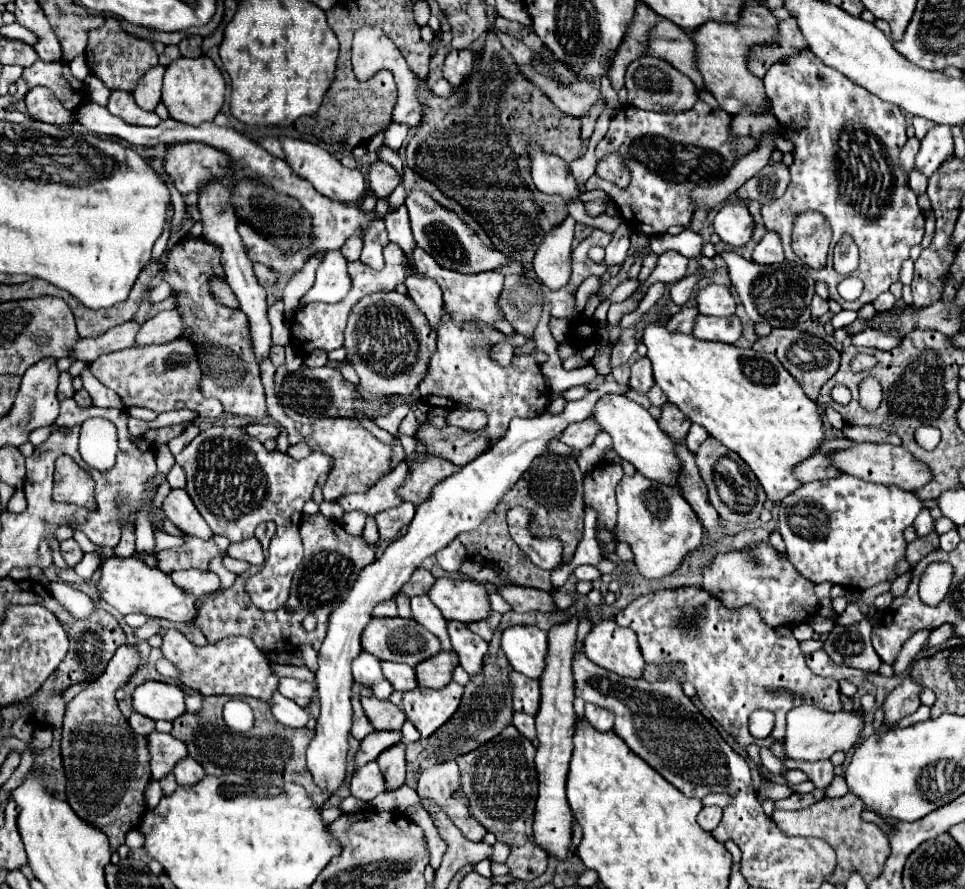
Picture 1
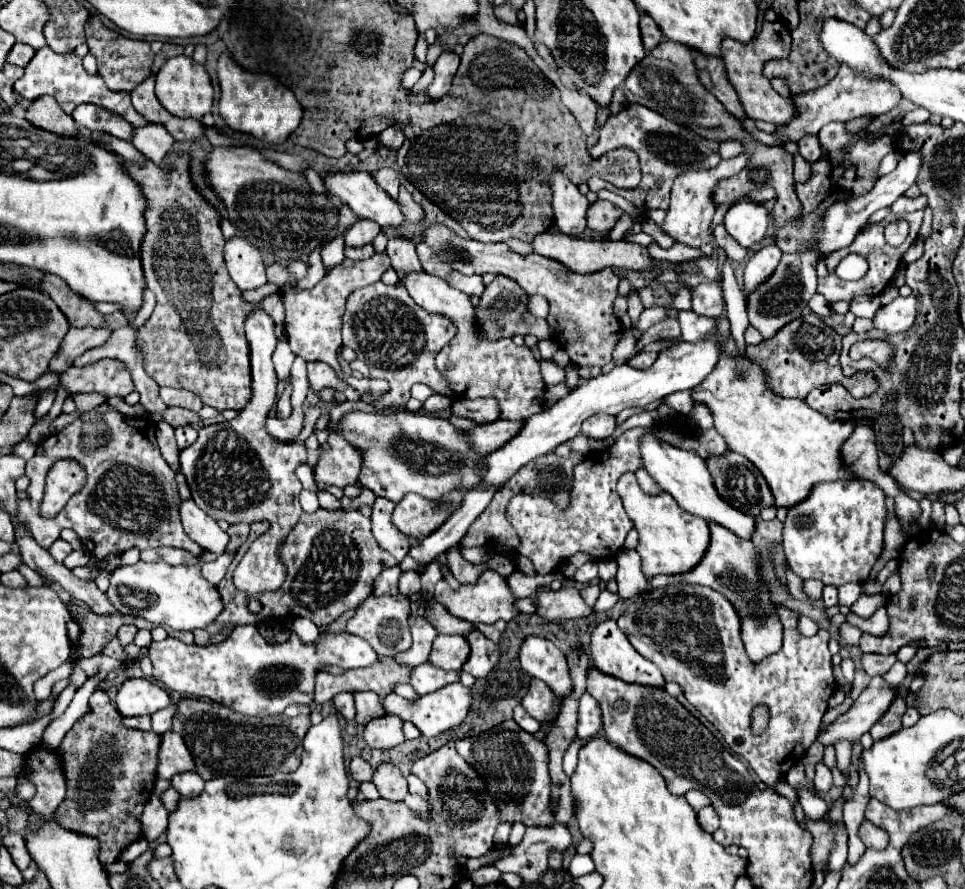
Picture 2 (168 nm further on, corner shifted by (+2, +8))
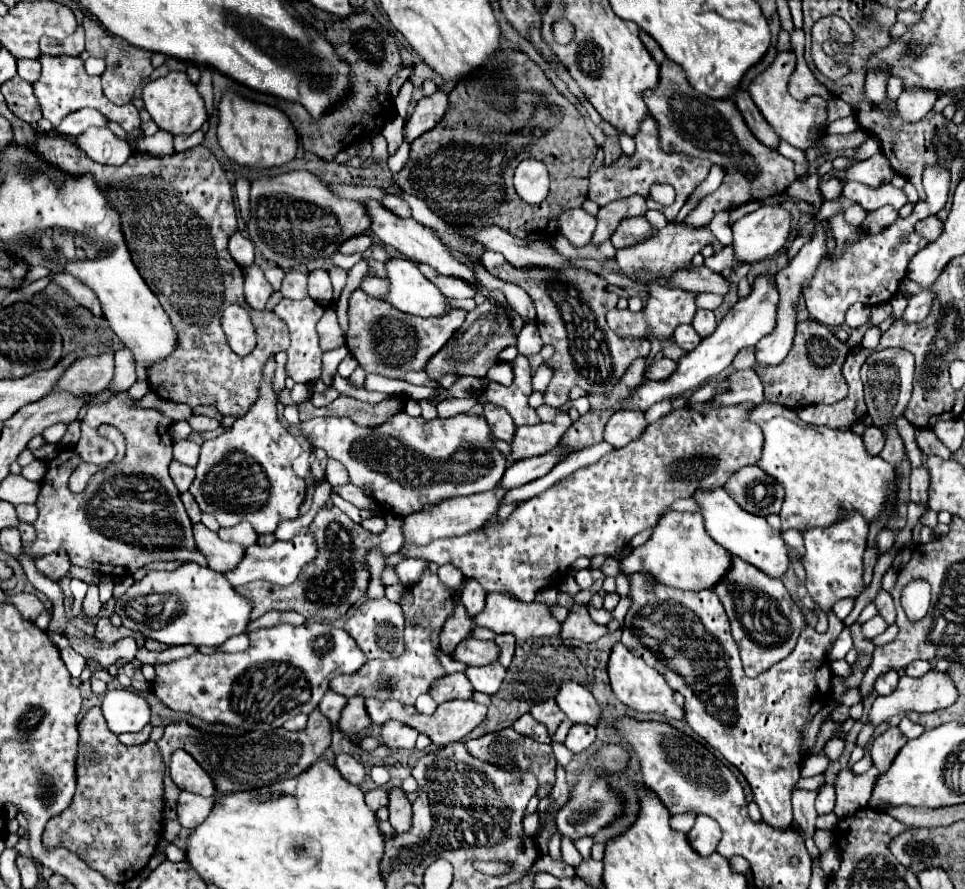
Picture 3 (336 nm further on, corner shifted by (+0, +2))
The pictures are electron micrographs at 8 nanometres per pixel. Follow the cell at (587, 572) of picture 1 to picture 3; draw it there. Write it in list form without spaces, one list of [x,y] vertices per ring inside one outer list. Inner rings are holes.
[[[586,568],[586,570],[578,570],[574,578],[576,578],[576,584],[578,584],[582,590],[588,590],[588,588],[592,588],[592,584],[594,584],[594,578],[592,578],[592,572],[590,572],[590,568]]]

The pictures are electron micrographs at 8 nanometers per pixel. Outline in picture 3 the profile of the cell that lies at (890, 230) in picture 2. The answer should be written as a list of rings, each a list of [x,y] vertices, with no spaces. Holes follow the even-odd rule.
[[[932,214],[932,216],[916,222],[916,232],[918,232],[922,238],[926,238],[928,242],[932,242],[932,240],[936,240],[936,238],[940,236],[940,232],[942,232],[942,222],[938,220],[938,216]]]

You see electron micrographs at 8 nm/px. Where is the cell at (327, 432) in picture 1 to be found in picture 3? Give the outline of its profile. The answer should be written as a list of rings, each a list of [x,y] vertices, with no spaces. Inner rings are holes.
[[[332,458],[328,460],[328,466],[326,466],[326,472],[324,472],[324,478],[330,482],[332,488],[336,488],[336,486],[344,486],[344,484],[350,482],[348,470],[346,470],[340,462],[336,462],[336,460],[332,460]]]

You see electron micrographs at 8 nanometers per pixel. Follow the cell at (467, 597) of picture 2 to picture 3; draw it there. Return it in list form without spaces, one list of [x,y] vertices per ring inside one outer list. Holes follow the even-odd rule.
[[[490,592],[486,596],[486,606],[480,614],[476,614],[474,618],[476,626],[488,628],[496,634],[504,634],[510,632],[514,634],[518,640],[528,640],[528,638],[540,638],[540,636],[560,636],[560,622],[554,620],[548,612],[546,604],[538,604],[538,602],[520,602],[518,598],[510,596],[510,594],[502,594],[502,592]]]

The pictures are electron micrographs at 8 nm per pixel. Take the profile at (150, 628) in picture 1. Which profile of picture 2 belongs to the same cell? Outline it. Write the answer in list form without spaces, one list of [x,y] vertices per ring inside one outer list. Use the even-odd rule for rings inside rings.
[[[132,624],[122,626],[122,628],[118,630],[118,640],[120,640],[120,646],[122,646],[122,648],[126,648],[128,644],[132,644],[134,634],[136,634],[136,626],[132,626]]]

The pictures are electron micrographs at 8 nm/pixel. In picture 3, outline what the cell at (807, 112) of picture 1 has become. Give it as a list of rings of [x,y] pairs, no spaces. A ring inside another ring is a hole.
[[[930,166],[923,172],[923,186],[927,195],[924,202],[918,202],[914,212],[908,218],[898,218],[894,224],[890,224],[880,234],[862,234],[860,240],[846,250],[842,258],[836,262],[824,260],[820,264],[820,270],[816,270],[816,278],[812,280],[812,286],[804,290],[804,300],[810,316],[826,326],[842,326],[846,310],[860,302],[864,306],[876,306],[882,302],[888,302],[900,286],[900,280],[906,276],[906,266],[910,258],[924,248],[928,242],[914,232],[914,224],[920,218],[926,218],[934,212],[938,212],[948,198],[948,172],[940,166]]]

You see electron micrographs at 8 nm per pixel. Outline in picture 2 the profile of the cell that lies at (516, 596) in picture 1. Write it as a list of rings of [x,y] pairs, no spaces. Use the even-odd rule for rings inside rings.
[[[562,586],[560,590],[540,588],[534,594],[538,602],[538,614],[550,622],[554,620],[570,620],[570,618],[586,618],[592,614],[592,608],[586,606],[580,592],[574,586]]]

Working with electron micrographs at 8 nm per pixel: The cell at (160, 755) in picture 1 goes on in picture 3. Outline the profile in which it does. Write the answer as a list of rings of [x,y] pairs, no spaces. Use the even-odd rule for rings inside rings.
[[[174,750],[170,760],[170,778],[180,790],[190,790],[202,796],[214,794],[212,780],[186,750]]]

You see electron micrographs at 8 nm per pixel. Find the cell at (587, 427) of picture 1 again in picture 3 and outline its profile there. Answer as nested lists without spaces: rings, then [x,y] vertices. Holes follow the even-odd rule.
[[[624,410],[620,414],[612,414],[612,418],[604,428],[604,440],[614,448],[622,448],[634,438],[638,438],[644,426],[646,426],[644,412],[636,414],[634,410]]]

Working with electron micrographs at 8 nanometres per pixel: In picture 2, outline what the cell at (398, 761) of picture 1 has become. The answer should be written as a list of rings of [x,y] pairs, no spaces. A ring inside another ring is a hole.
[[[382,764],[374,776],[372,776],[374,786],[378,788],[380,796],[390,802],[402,802],[408,794],[406,778],[400,774],[400,770],[392,764]]]

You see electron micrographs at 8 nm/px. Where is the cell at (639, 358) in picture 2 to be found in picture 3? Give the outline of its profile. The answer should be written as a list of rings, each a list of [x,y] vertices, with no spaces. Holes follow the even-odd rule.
[[[658,358],[658,360],[654,360],[648,366],[648,370],[644,372],[644,376],[650,378],[650,380],[664,380],[664,378],[668,378],[668,374],[672,374],[674,368],[676,368],[674,360],[670,360],[670,358]]]

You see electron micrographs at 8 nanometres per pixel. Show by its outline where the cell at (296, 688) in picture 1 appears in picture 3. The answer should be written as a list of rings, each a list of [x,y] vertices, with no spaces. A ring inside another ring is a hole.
[[[430,570],[424,572],[424,578],[416,586],[408,586],[402,594],[400,606],[406,616],[406,650],[398,660],[368,660],[358,672],[350,676],[336,676],[330,682],[330,690],[336,694],[342,694],[346,698],[350,696],[366,696],[366,698],[378,698],[378,700],[398,700],[402,704],[414,704],[416,698],[432,686],[432,682],[446,672],[436,660],[438,652],[438,634],[442,630],[444,620],[452,614],[456,598],[460,596],[458,590],[450,590],[442,586],[436,574]]]

